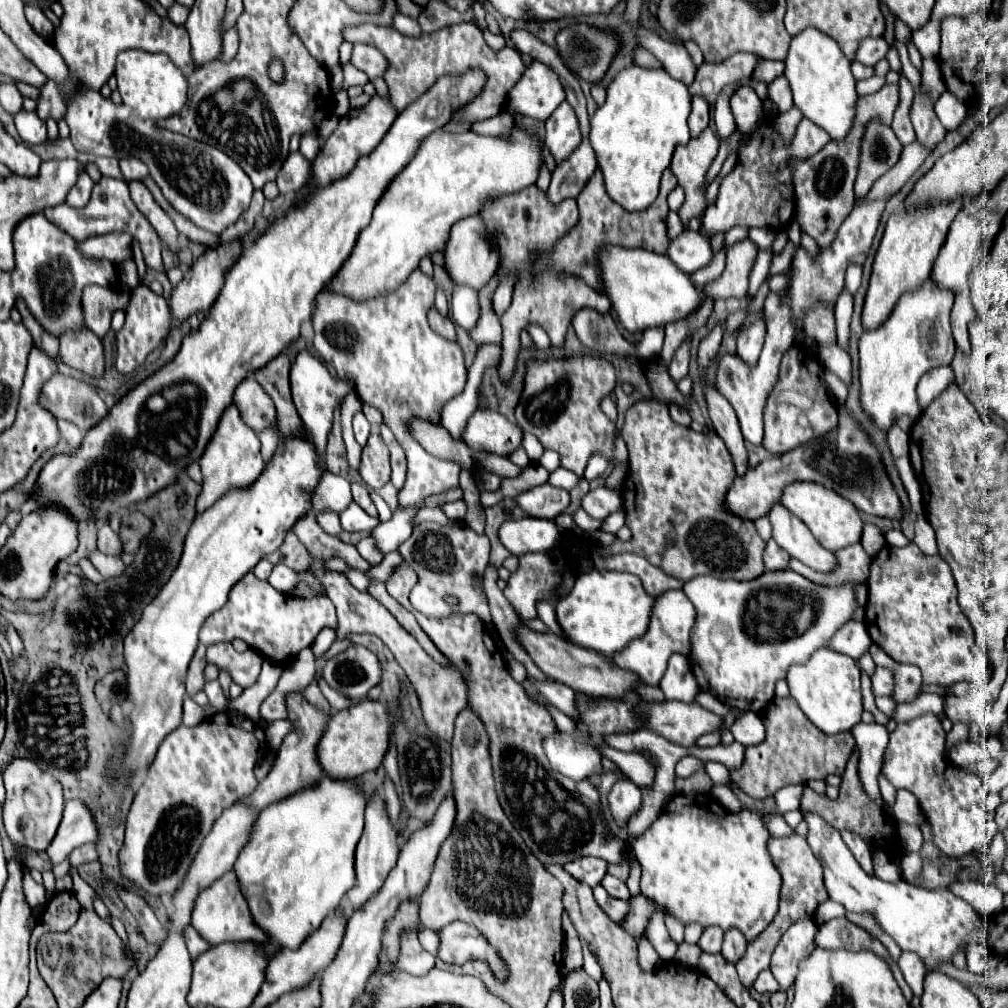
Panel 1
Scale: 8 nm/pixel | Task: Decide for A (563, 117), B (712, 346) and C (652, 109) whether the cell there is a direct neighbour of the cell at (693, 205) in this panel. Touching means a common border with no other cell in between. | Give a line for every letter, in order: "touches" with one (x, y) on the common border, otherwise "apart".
A: apart
B: apart
C: touches (674, 150)

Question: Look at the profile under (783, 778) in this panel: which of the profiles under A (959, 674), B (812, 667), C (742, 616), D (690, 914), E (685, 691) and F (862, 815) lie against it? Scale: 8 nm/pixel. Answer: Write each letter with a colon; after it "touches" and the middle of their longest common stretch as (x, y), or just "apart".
A: apart
B: touches (812, 722)
C: touches (767, 704)
D: touches (787, 785)
E: apart
F: touches (847, 761)

